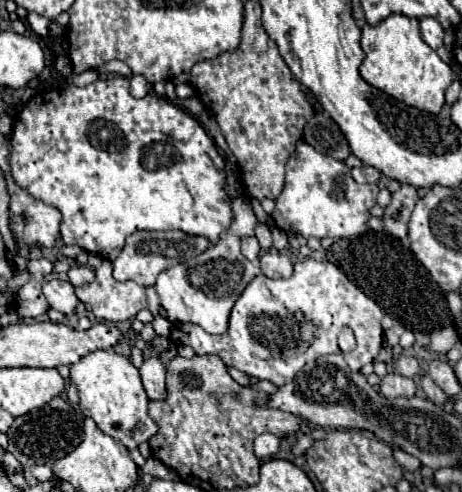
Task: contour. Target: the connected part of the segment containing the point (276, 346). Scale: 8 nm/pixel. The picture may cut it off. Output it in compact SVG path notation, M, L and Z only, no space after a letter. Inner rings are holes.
M307 258L295 264L293 276L287 280L255 276L231 310L227 334L213 336L201 330L201 326L181 324L173 328L171 340L175 344L191 346L199 356L215 354L228 367L238 369L257 380L269 380L281 386L291 382L307 360L315 362L320 356L339 352L337 332L343 326L351 326L357 334L357 348L345 354L345 362L353 372L359 372L367 362L373 362L383 348L381 318L383 310L377 306L377 302L365 296L363 290L359 290L345 276L343 270L331 262L317 262Z

